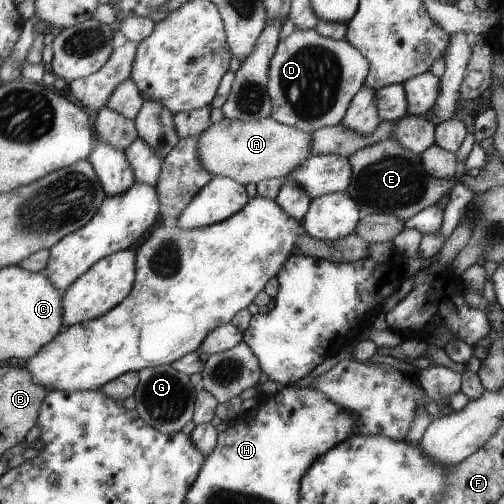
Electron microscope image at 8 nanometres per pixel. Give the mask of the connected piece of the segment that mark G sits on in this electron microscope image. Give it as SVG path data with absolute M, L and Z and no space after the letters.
M172 365L144 367L139 371L136 389L136 412L148 426L164 434L177 433L193 420L198 388L190 383L190 376L177 371Z

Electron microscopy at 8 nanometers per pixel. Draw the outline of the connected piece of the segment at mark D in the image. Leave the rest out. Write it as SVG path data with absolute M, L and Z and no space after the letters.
M314 28L301 31L295 29L290 36L280 40L269 64L267 94L271 98L271 117L283 125L312 133L328 125L340 125L348 107L362 90L370 72L370 62L346 39L331 39L320 36Z

